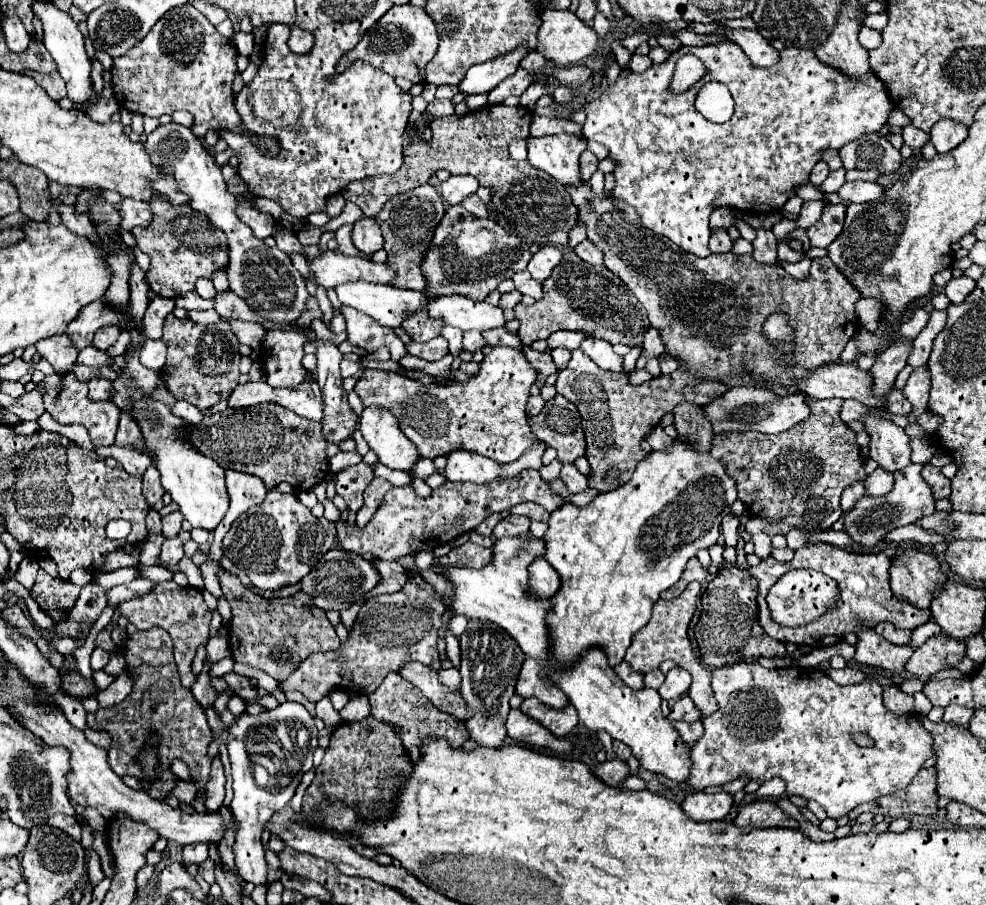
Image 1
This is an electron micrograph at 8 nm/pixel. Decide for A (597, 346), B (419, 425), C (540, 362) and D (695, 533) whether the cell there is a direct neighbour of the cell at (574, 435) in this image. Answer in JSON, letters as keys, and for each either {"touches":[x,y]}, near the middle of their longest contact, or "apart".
{"A":"apart","B":{"touches":[531,430]},"C":"apart","D":"apart"}

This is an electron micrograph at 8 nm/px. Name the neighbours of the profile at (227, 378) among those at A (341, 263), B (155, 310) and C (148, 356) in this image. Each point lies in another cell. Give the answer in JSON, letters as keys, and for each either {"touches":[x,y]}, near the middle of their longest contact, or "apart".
{"A":"apart","B":{"touches":[162,324]},"C":{"touches":[166,354]}}

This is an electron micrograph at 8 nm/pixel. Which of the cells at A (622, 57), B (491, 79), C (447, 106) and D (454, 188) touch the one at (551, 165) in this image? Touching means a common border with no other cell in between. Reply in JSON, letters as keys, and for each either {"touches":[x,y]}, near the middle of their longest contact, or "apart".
{"A":"apart","B":"apart","C":"apart","D":"apart"}

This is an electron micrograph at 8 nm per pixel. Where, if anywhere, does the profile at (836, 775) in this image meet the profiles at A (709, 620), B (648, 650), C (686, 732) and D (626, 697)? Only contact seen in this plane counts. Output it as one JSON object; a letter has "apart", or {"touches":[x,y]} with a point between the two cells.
{"A":{"touches":[733,663]},"B":{"touches":[713,696]},"C":{"touches":[700,735]},"D":{"touches":[691,765]}}

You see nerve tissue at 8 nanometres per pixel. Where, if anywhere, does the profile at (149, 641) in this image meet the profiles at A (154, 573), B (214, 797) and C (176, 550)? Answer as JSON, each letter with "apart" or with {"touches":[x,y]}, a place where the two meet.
{"A":"apart","B":{"touches":[206,789]},"C":"apart"}

